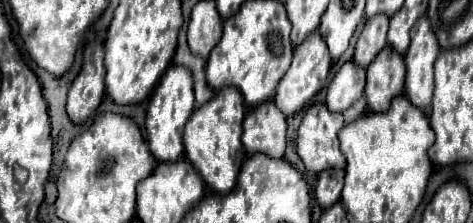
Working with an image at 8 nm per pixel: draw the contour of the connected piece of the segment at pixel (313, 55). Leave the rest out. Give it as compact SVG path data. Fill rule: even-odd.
M313 32L305 38L303 44L295 46L295 54L293 54L293 62L287 70L287 74L283 76L283 80L279 82L279 88L275 92L275 106L285 114L285 116L293 116L295 112L299 112L303 106L307 106L313 96L327 84L327 76L329 76L329 68L331 68L331 56L327 50L327 44L323 42L323 36L319 32Z

